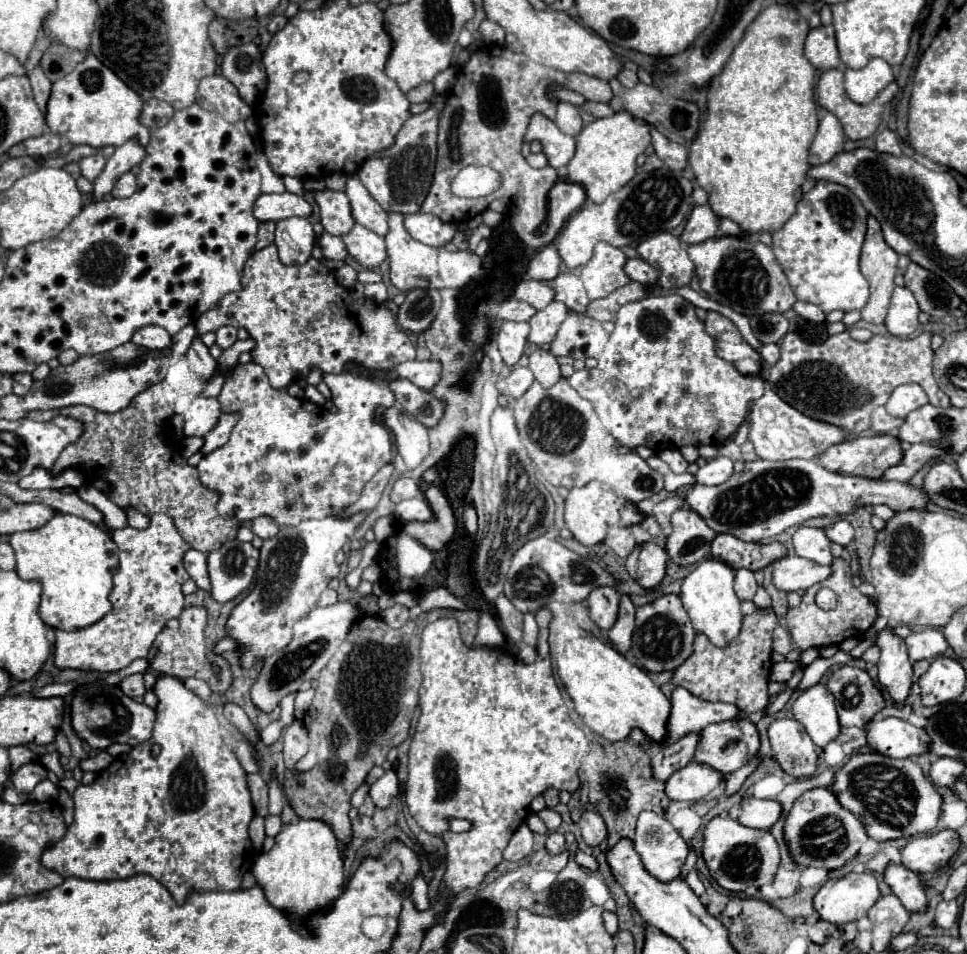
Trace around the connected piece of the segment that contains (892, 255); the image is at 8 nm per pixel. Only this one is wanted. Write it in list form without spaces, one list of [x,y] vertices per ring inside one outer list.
[[[868,216],[868,234],[860,256],[860,272],[870,282],[870,300],[862,308],[862,318],[866,322],[884,324],[890,296],[896,288],[896,262],[898,254],[882,238],[878,220],[874,216]]]

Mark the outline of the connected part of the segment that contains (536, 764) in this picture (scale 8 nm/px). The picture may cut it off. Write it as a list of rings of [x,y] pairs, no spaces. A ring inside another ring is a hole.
[[[540,608],[536,612],[536,622],[540,628],[540,636],[538,636],[538,656],[536,662],[532,664],[522,664],[518,662],[514,656],[510,656],[508,652],[504,652],[502,648],[476,648],[476,646],[466,646],[460,640],[460,626],[456,618],[438,618],[436,622],[428,624],[422,632],[422,642],[420,642],[420,670],[422,670],[422,684],[420,684],[420,718],[418,718],[418,726],[416,726],[416,734],[412,736],[412,744],[408,750],[408,782],[406,782],[406,804],[410,814],[414,816],[414,820],[430,834],[440,834],[444,838],[446,844],[446,874],[444,874],[444,888],[448,892],[448,896],[454,896],[466,888],[478,886],[484,878],[486,872],[490,872],[494,866],[498,866],[502,862],[502,852],[508,846],[510,836],[514,834],[514,830],[526,820],[528,812],[530,812],[530,802],[540,796],[544,790],[548,788],[556,788],[556,790],[568,790],[570,794],[576,792],[580,788],[580,778],[578,778],[578,768],[582,758],[590,752],[590,740],[586,738],[586,734],[570,720],[568,710],[564,706],[560,688],[556,686],[556,680],[552,676],[552,664],[550,664],[550,648],[548,648],[548,624],[552,620],[552,612],[548,608]],[[450,818],[468,818],[474,822],[470,832],[462,832],[462,834],[454,834],[448,830],[448,820]]]

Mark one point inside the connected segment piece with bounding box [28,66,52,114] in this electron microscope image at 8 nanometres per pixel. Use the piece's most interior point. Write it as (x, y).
(41, 85)

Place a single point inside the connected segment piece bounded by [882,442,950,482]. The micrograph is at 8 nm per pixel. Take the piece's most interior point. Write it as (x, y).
(919, 455)

